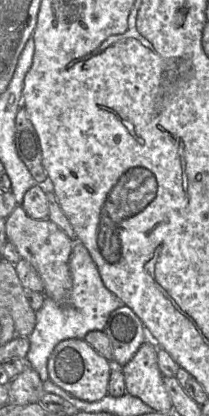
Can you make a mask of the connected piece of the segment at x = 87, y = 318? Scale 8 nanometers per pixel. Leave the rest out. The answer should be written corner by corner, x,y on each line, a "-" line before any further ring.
74,242
70,257
70,273
73,286
68,304
59,305
45,297
43,306
36,312
36,326
32,334
28,336
30,349
26,362
39,374
42,382
49,380
48,360
54,348
61,341
84,339
89,332
104,331
110,314
124,305
104,286
95,263
81,242

